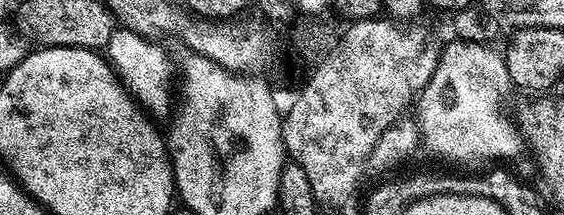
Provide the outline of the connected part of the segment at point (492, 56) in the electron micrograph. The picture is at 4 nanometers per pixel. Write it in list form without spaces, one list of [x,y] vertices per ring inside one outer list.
[[[450,40],[450,43],[445,47],[441,47],[438,55],[438,61],[434,64],[434,71],[432,72],[432,80],[428,80],[428,84],[418,95],[416,99],[416,121],[418,124],[418,132],[420,135],[420,142],[423,147],[426,146],[438,158],[447,158],[450,162],[486,162],[489,158],[514,158],[518,154],[518,149],[523,149],[524,142],[520,137],[519,131],[515,129],[508,119],[502,115],[502,85],[505,87],[509,83],[508,68],[506,67],[506,59],[501,53],[494,51],[495,47],[490,44],[483,44],[481,42],[464,42],[461,40]]]

